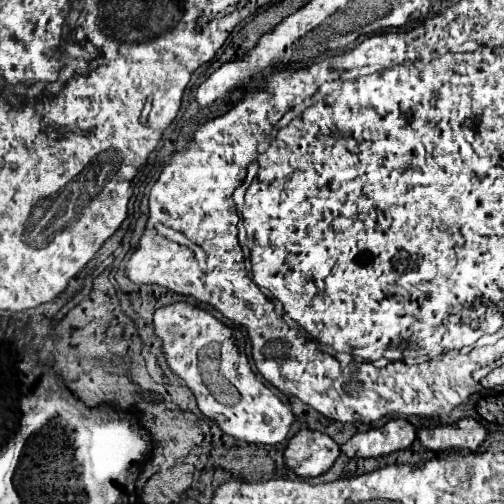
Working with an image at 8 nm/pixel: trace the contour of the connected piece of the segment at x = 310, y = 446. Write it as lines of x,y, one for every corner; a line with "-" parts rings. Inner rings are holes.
300,430
284,450
284,462
298,476
310,478
324,474
340,456
340,446
326,434

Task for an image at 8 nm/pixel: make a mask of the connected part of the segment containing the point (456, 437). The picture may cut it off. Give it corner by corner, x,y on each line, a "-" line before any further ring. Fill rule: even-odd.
462,418
448,426
420,428
416,432
416,438
428,450
450,450
450,448
476,450
484,442
486,436
488,436
488,430
472,418

